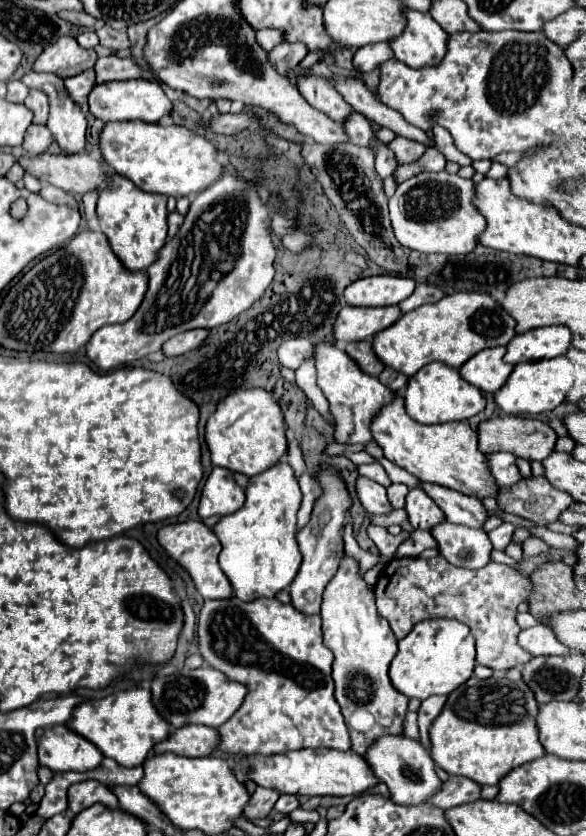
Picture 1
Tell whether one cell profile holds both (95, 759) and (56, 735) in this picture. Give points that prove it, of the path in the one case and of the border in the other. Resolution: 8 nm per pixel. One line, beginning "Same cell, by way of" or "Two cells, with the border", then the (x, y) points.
Same cell, by way of (83, 755), (76, 762)

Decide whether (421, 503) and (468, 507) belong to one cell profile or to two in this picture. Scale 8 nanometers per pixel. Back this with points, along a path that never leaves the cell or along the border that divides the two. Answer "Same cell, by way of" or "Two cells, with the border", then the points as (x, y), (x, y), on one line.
Two cells, with the border (420, 489), (423, 489), (433, 500), (435, 500), (437, 506), (439, 506), (439, 508), (443, 510), (446, 519)

